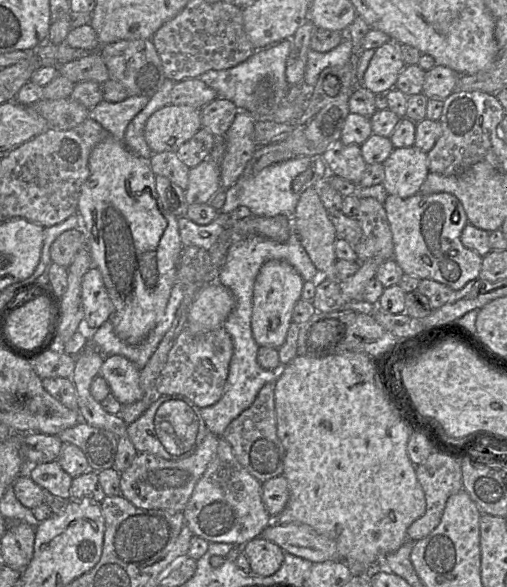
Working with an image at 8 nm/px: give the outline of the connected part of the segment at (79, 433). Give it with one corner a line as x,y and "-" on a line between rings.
80,421
57,436
64,444
74,444
84,453
90,471
114,468
118,437
112,432

